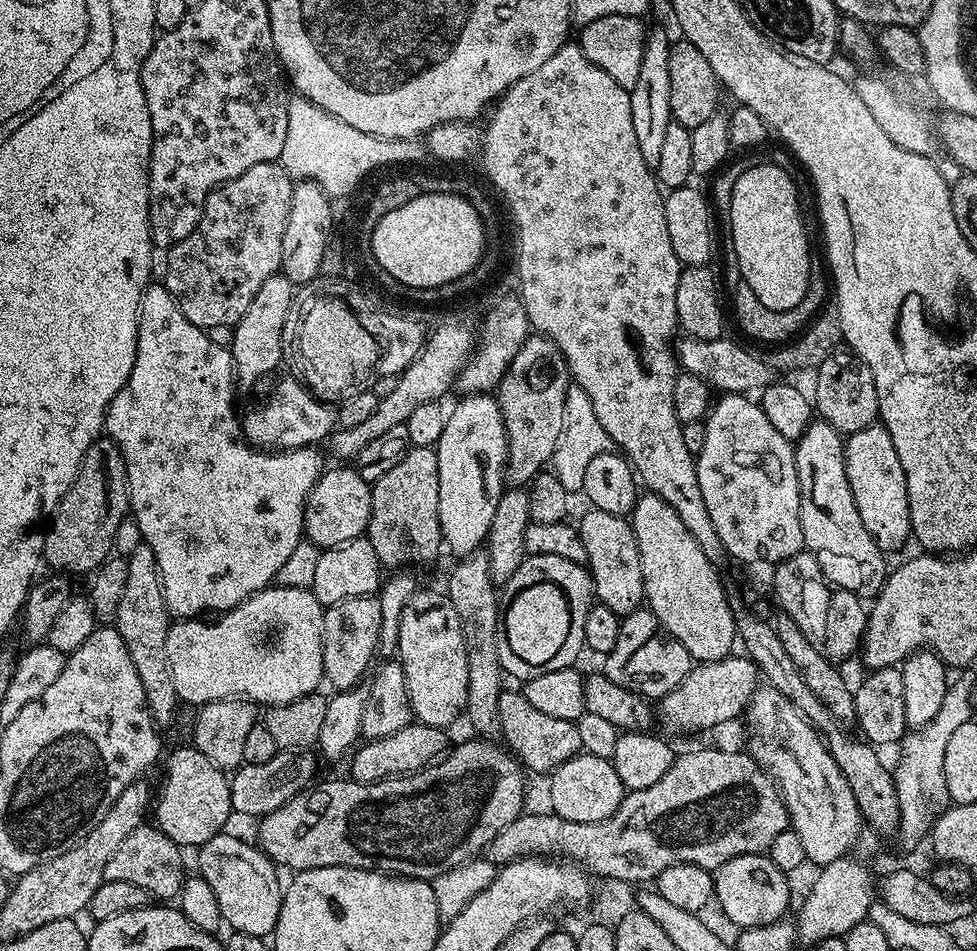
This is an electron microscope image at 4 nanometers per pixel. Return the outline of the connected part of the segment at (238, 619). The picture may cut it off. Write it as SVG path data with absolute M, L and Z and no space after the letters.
M269 586L237 608L228 609L217 619L220 620L217 624L207 624L204 618L184 618L173 623L166 634L166 658L174 678L177 701L184 703L185 700L188 703L185 705L199 706L215 700L243 698L257 706L271 706L309 696L324 680L322 626L325 611L325 605L314 598L311 588Z

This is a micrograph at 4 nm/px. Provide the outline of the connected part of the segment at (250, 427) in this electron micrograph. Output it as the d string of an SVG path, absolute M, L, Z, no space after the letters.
M291 374L284 377L272 388L261 408L243 413L242 435L249 444L261 450L289 452L292 448L320 446L331 437L337 427L336 408L331 403L321 402L301 381Z

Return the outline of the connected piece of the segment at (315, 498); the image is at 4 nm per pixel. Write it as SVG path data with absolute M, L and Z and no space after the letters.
M329 467L313 486L304 507L304 536L322 550L361 539L367 533L372 505L372 484L356 473L355 467Z

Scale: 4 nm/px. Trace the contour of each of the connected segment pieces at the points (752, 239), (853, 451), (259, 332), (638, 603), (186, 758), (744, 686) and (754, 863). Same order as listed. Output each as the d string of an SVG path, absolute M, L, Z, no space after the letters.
M761 162L758 166L748 170L738 178L738 182L734 182L734 194L730 198L730 210L726 214L728 220L728 228L732 231L732 252L736 255L736 268L740 271L740 280L746 286L750 286L750 290L754 290L754 298L758 298L758 302L762 302L762 306L766 306L770 310L790 310L794 306L798 306L798 302L802 302L802 298L808 289L808 279L814 267L814 261L808 257L808 232L804 229L804 220L800 217L800 204L796 201L796 184L792 181L793 173L786 169L779 168L771 162Z
M877 422L851 433L844 442L846 482L850 482L850 494L854 494L854 506L862 517L862 526L870 530L870 538L881 553L896 552L912 536L910 502L906 494L906 474L902 462L898 462L898 450L890 438L890 430Z
M282 274L266 278L262 282L262 290L254 294L254 302L250 302L250 310L242 314L242 318L234 326L232 353L232 370L237 385L248 388L268 376L276 367L281 367L282 330L286 326L286 318L290 314L290 306L294 295L294 285Z
M595 507L578 520L582 546L586 546L586 565L592 573L594 596L614 614L626 618L637 612L645 603L644 575L642 574L642 554L638 554L638 538L631 523L623 516L615 516Z
M176 746L171 749L168 756L168 765L164 768L164 789L160 792L160 801L155 801L155 823L174 843L185 849L195 849L201 844L210 842L210 838L221 835L228 824L228 819L233 819L232 803L230 802L230 780L225 769L214 766L206 754L202 754L194 746Z
M730 654L705 664L693 663L690 674L686 674L670 694L659 697L659 723L661 720L672 732L700 732L703 728L728 724L735 716L745 715L748 699L756 693L757 687L756 663L743 654Z
M742 854L738 858L730 858L721 868L714 872L714 900L724 911L724 916L730 923L736 924L737 929L766 926L775 920L785 919L788 908L788 880L789 877L766 854Z

